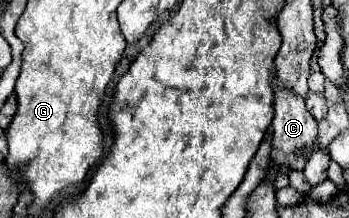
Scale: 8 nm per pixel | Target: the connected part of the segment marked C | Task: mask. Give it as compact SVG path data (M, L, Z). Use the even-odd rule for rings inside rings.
M277 74L273 76L271 86L273 86L273 96L275 96L275 100L273 100L275 116L271 122L271 126L273 126L271 160L279 162L279 164L289 164L293 170L303 170L307 156L311 156L311 152L315 150L313 142L317 138L317 122L305 108L305 100L301 96L297 96L291 88L283 86L283 82L277 78Z

